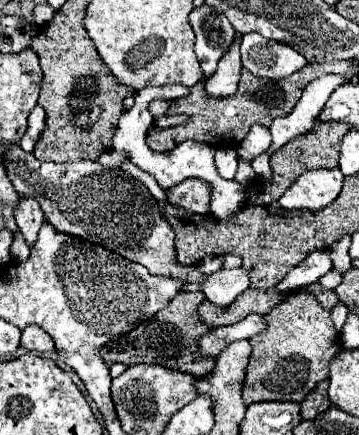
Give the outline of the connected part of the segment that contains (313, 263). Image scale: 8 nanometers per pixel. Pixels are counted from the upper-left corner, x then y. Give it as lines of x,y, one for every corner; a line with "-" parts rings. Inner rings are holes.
325,250
321,252
311,252
311,256
307,256
307,260
303,264
299,264
297,268
293,268
279,284
279,290
295,290
307,284
317,282
321,276
325,276
331,270
331,260
327,256

